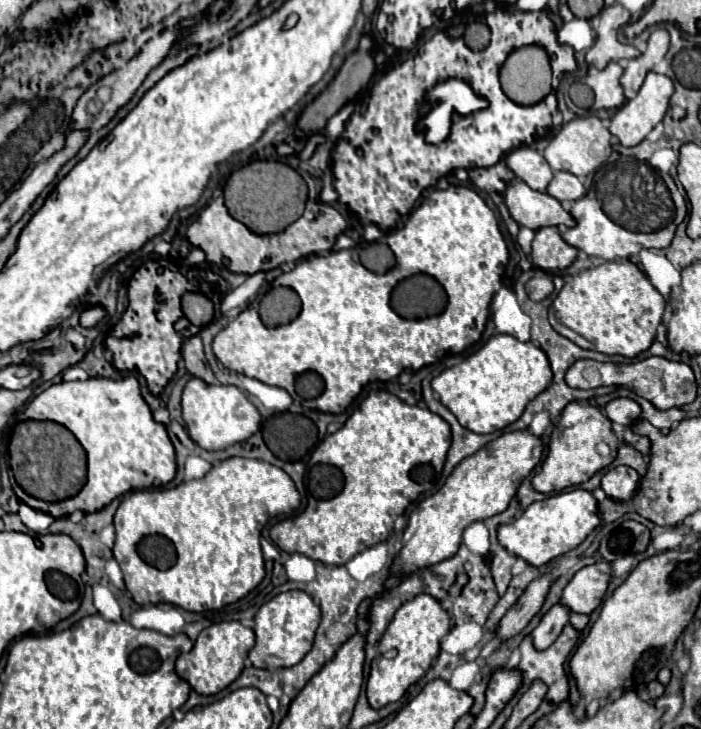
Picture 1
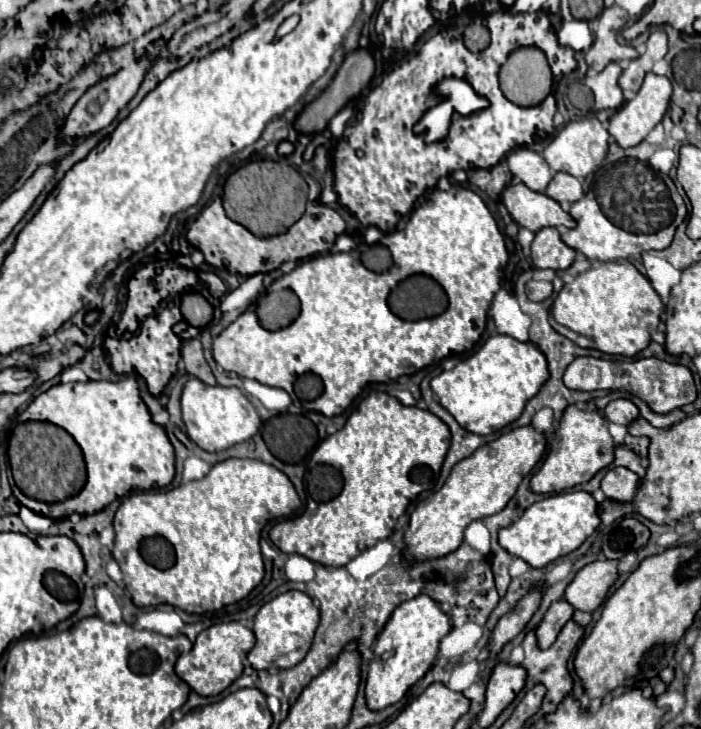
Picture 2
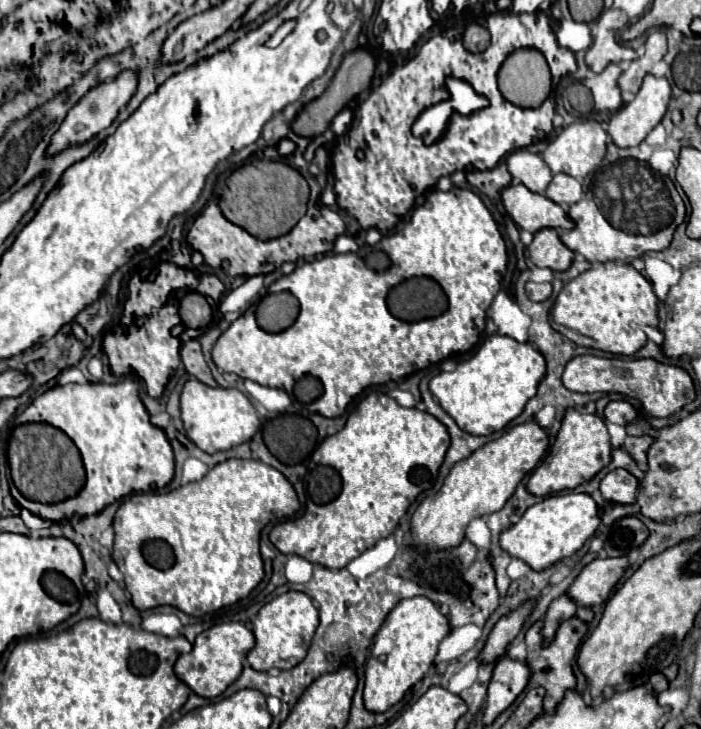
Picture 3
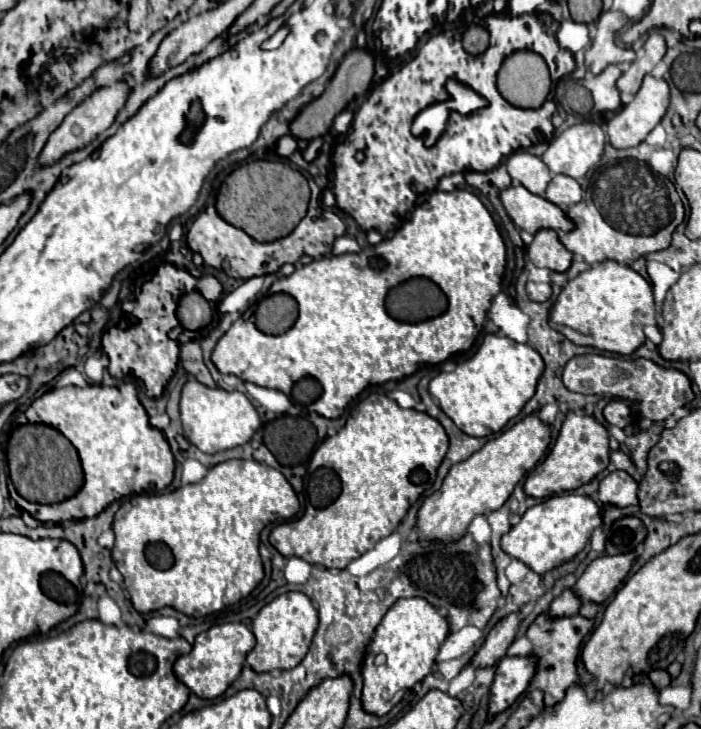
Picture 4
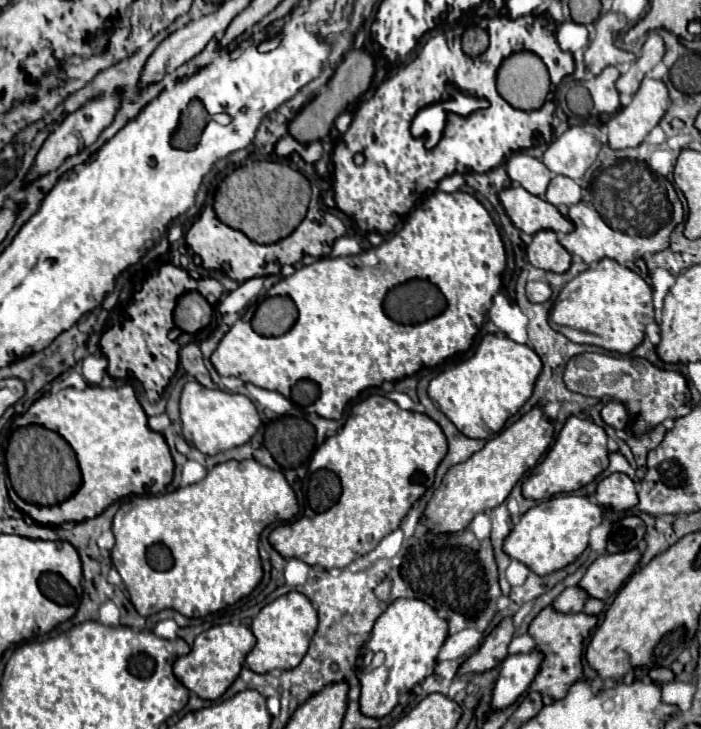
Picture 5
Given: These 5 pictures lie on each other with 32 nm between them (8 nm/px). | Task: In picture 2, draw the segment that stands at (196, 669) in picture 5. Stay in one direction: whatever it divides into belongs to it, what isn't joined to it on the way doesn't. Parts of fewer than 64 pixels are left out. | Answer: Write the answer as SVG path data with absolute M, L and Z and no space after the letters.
M240 622L214 624L202 630L192 650L176 662L176 674L200 696L216 696L226 690L244 670L244 658L254 648L254 632Z

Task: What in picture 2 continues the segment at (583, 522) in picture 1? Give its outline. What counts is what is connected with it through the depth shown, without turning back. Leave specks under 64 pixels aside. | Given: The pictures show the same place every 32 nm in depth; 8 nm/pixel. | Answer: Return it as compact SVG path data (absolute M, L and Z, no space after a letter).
M584 490L562 492L528 506L526 512L516 522L500 528L498 540L500 546L508 550L512 556L522 558L532 568L544 568L556 558L576 550L598 526L600 526L598 504L592 498L592 494Z

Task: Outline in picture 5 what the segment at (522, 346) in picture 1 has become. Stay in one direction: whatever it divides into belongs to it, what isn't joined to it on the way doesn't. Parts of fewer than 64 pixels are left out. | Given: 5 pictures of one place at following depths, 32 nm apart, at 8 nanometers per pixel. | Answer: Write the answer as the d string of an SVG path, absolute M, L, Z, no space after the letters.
M486 334L472 358L430 380L428 396L438 402L440 410L468 438L490 438L500 432L508 418L532 396L540 370L542 360L530 346L516 344L504 336Z

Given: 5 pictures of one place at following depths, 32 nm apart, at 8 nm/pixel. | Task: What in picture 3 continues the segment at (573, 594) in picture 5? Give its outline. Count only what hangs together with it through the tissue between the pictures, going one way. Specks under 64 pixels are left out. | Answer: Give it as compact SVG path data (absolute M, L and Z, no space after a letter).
M566 594L560 596L560 598L556 598L556 600L550 604L550 608L548 608L546 616L544 616L544 622L542 622L544 626L542 626L542 630L540 630L540 634L542 634L542 638L544 638L544 646L548 646L548 644L554 640L554 634L556 634L558 626L560 626L564 620L572 618L574 614L576 614L576 604L572 604L572 600L568 600Z

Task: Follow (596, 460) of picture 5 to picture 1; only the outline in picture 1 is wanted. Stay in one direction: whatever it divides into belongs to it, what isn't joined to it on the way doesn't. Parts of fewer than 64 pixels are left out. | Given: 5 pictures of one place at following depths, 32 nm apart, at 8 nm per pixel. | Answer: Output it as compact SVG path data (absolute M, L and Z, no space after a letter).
M570 402L562 414L558 424L554 426L554 432L550 436L550 444L548 444L548 454L540 466L540 470L536 472L532 486L534 490L542 492L542 494L550 494L550 492L562 492L570 486L578 486L582 482L586 482L590 476L594 476L598 470L606 468L614 458L602 458L596 452L596 444L604 440L606 444L610 444L612 452L618 448L618 438L612 430L612 422L608 420L608 416L602 414L600 406L592 406L592 404L580 404L580 402Z

